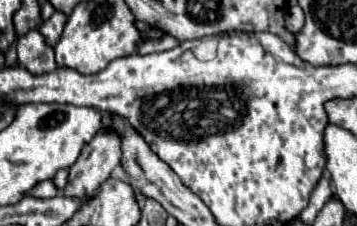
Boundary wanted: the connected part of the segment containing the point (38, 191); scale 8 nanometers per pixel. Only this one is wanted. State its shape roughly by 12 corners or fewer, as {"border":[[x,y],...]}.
{"border":[[51,180],[37,182],[27,196],[53,198],[59,190]]}

